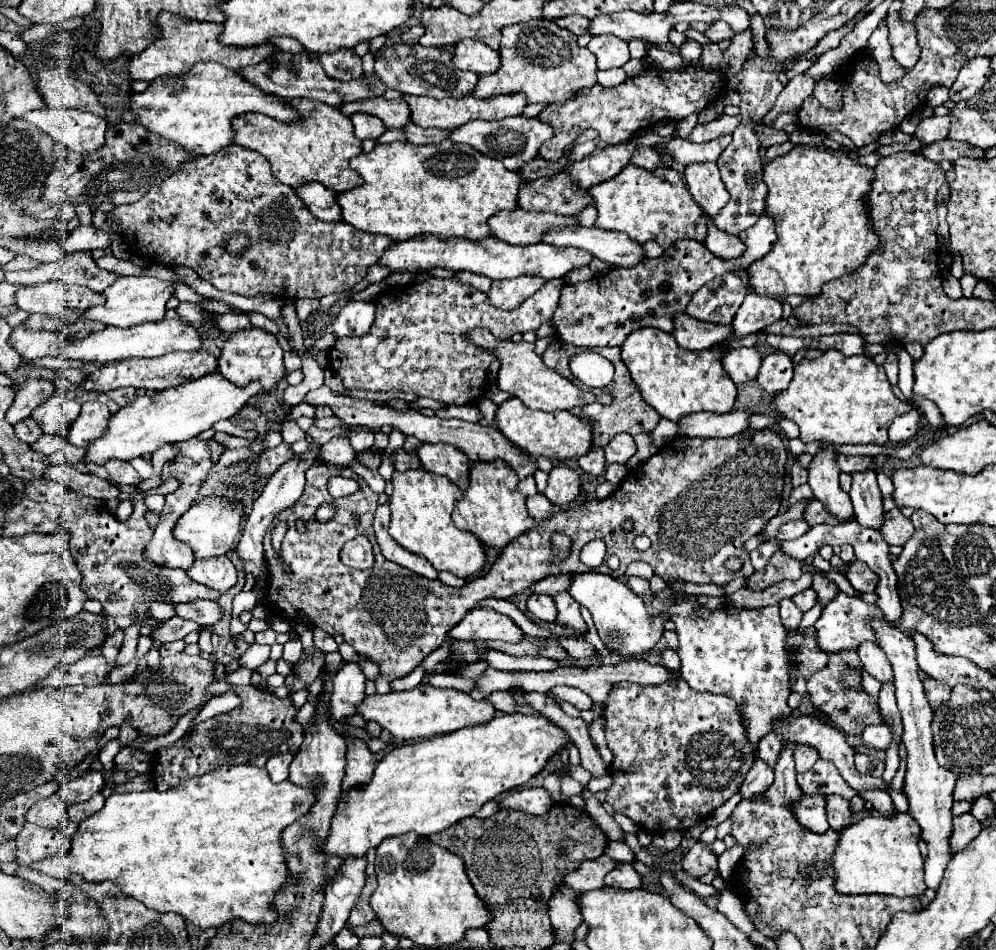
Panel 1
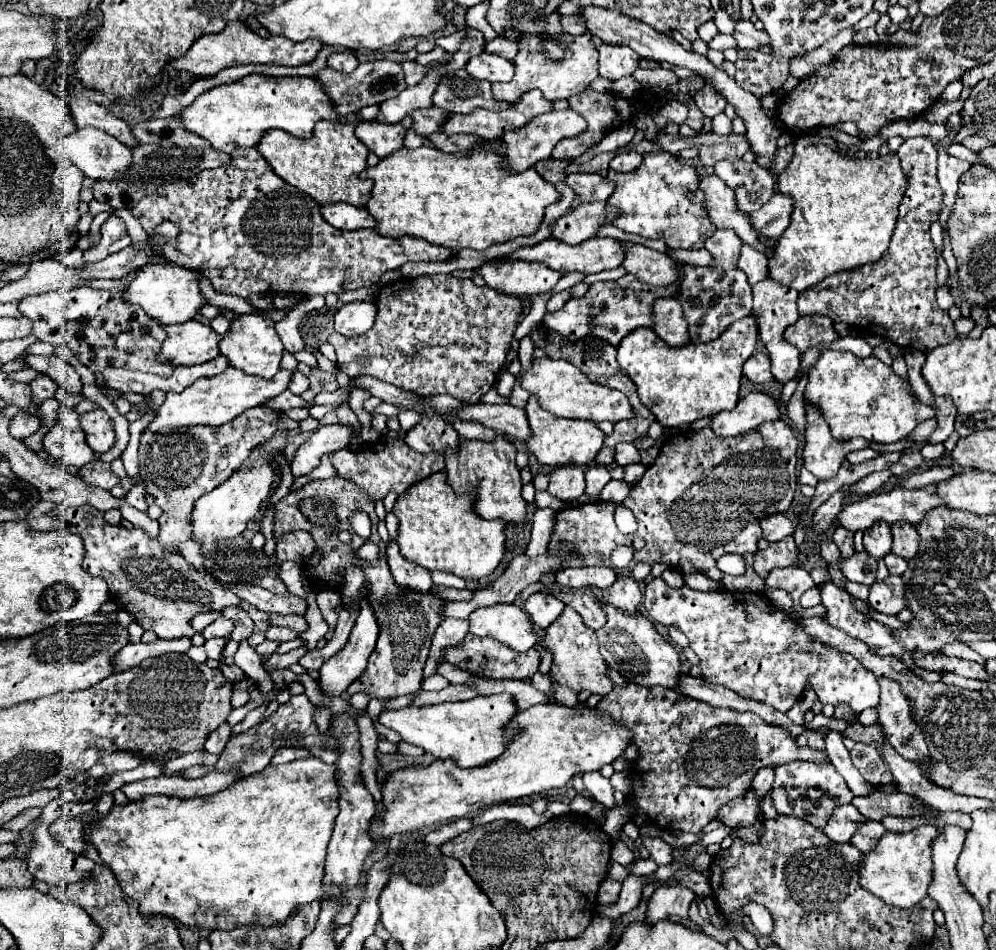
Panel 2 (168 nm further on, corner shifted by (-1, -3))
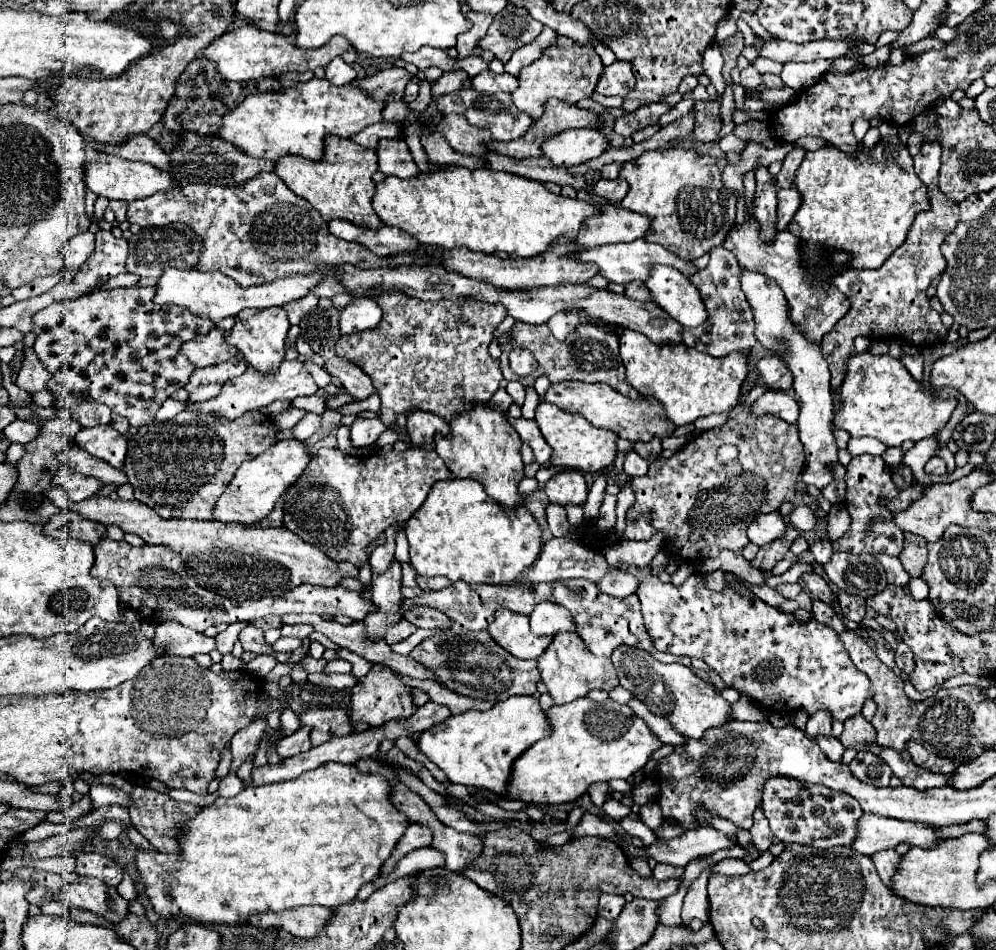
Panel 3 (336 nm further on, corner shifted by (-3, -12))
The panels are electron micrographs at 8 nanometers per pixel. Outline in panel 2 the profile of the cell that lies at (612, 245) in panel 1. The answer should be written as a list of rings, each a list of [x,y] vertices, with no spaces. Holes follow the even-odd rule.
[[[617,240],[617,242],[625,250],[623,268],[635,274],[641,282],[649,286],[669,286],[679,280],[675,262],[663,252],[657,252],[631,240]]]

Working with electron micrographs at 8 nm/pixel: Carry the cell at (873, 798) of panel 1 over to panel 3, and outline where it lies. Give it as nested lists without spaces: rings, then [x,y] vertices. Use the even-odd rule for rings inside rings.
[[[809,737],[811,741],[815,741],[821,749],[823,749],[823,753],[825,753],[825,757],[829,757],[831,761],[841,761],[841,755],[843,755],[843,745],[841,745],[841,741],[837,739],[837,737]]]

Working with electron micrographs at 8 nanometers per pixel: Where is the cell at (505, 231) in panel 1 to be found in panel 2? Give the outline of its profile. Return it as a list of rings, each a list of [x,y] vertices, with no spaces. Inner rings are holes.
[[[605,202],[581,204],[551,224],[551,238],[563,240],[565,244],[581,244],[589,240],[601,224],[611,222],[619,212],[607,208]]]

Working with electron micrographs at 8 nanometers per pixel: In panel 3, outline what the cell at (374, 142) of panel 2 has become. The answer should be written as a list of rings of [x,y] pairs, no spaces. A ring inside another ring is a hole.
[[[381,139],[377,155],[379,155],[379,171],[385,175],[407,179],[417,177],[419,173],[405,139]]]

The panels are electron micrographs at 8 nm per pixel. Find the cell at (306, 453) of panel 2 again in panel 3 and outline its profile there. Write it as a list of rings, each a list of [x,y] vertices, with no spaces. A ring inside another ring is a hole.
[[[375,417],[375,419],[355,419],[353,425],[351,425],[351,441],[353,441],[355,447],[373,445],[385,429],[387,427],[381,421],[381,417]]]

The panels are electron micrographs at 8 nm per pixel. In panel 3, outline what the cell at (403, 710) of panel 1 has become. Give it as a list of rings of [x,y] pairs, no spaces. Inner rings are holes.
[[[509,697],[503,703],[495,703],[495,707],[489,711],[467,711],[461,715],[451,715],[445,723],[439,723],[421,733],[417,745],[439,769],[447,773],[451,783],[507,795],[515,759],[519,759],[521,753],[547,735],[551,735],[551,725],[537,699]]]

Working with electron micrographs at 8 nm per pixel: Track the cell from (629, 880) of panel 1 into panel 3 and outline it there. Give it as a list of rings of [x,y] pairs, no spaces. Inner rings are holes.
[[[603,895],[599,899],[599,913],[597,915],[615,921],[619,917],[623,905],[625,905],[625,899],[621,895]]]

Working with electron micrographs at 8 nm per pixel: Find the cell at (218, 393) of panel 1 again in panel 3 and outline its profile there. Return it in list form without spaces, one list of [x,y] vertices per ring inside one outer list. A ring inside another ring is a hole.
[[[283,361],[281,367],[275,373],[259,373],[257,369],[247,369],[241,377],[235,377],[231,381],[227,381],[221,389],[221,393],[209,401],[203,403],[189,403],[191,411],[201,411],[201,413],[209,413],[209,415],[219,415],[219,417],[227,417],[227,419],[235,419],[239,415],[243,415],[245,411],[253,411],[253,409],[261,409],[277,399],[283,401],[293,401],[295,397],[301,395],[315,395],[317,391],[317,383],[313,381],[311,373],[303,367],[301,361]]]

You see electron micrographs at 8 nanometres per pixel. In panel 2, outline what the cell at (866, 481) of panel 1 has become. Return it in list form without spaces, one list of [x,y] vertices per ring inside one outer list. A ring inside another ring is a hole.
[[[879,520],[873,524],[873,528],[867,528],[863,532],[863,546],[873,558],[883,558],[891,552],[891,530],[885,520]]]

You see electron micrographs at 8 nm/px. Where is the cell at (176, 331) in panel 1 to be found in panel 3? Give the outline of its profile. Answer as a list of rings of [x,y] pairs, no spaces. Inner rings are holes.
[[[217,327],[209,335],[187,341],[181,347],[181,353],[185,353],[195,367],[217,365],[217,363],[223,363],[223,361],[237,355],[237,351],[231,345],[227,345],[225,333],[221,329],[217,329]]]

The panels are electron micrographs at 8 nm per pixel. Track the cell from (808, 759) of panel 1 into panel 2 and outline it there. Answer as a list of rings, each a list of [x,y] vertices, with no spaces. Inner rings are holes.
[[[807,730],[797,738],[797,744],[801,744],[801,748],[817,748],[817,750],[825,750],[825,738],[815,732],[815,730]]]

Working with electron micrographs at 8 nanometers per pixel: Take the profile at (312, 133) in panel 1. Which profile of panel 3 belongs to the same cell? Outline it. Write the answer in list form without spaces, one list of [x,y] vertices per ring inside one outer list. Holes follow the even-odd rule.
[[[329,135],[325,139],[325,157],[321,161],[311,161],[297,155],[287,155],[277,161],[275,173],[285,181],[285,185],[305,201],[309,201],[325,221],[333,219],[345,219],[359,227],[371,227],[379,229],[383,225],[371,205],[371,199],[375,195],[375,183],[373,173],[377,167],[377,153],[373,149],[361,147],[351,139],[339,139],[335,135]]]

